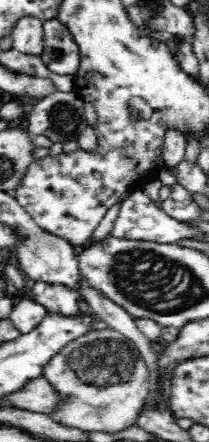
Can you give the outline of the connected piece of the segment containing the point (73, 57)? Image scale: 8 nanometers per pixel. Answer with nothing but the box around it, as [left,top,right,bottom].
[41,19,81,74]

